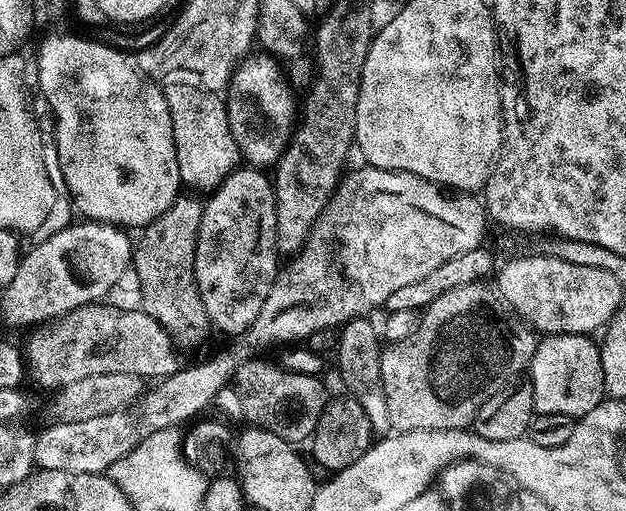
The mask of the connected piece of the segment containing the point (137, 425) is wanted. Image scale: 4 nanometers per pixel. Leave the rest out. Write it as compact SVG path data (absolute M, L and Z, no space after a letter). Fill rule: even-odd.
M220 351L214 361L204 361L199 367L182 367L177 372L166 378L161 378L156 387L145 390L138 400L131 406L108 412L104 415L93 416L92 419L76 421L56 421L54 425L46 428L42 433L35 436L33 447L33 459L38 469L72 471L73 473L104 473L116 459L134 450L148 435L154 434L162 429L181 426L180 423L193 420L202 412L224 389L237 373L240 364L237 358L230 351Z

